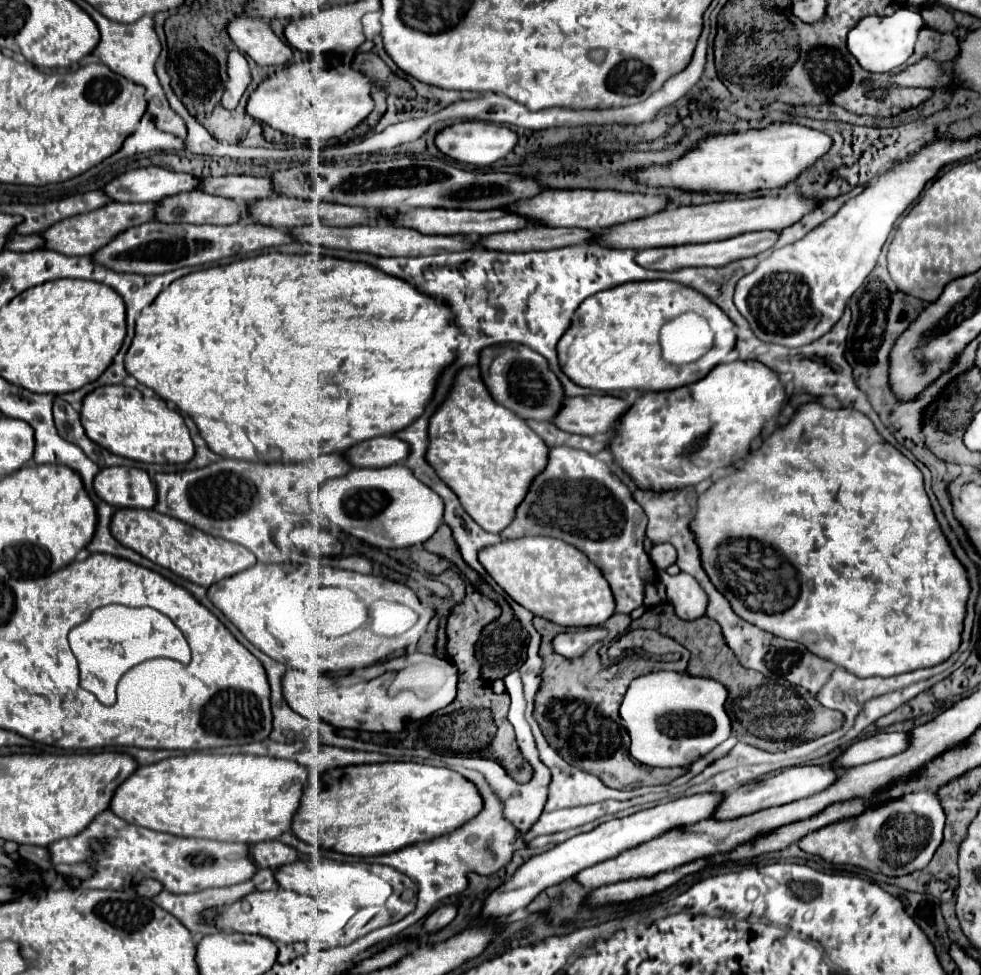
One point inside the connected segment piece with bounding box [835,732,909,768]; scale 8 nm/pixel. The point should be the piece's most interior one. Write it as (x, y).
(886, 744)

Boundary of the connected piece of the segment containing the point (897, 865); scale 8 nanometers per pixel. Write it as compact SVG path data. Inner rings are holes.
M911 792L909 796L881 802L873 810L867 808L849 820L839 820L819 828L817 832L809 832L797 842L797 846L803 852L821 856L833 864L851 864L873 872L883 872L887 876L903 876L929 864L943 840L943 824L945 812L941 808L941 800L937 800L937 794ZM909 824L913 824L913 828L905 828Z

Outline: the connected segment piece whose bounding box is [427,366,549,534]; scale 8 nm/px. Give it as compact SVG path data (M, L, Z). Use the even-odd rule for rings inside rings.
M471 366L463 368L457 374L453 392L429 420L427 462L433 464L439 478L459 496L465 512L483 530L499 534L513 522L513 516L517 514L517 504L525 500L525 492L529 492L533 476L537 476L537 472L547 466L549 446L525 424L525 420L517 418L509 408L501 408L501 404L497 404L493 396L489 396L489 390L481 380L479 368Z

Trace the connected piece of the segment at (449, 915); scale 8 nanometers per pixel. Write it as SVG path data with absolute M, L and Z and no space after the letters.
M453 904L441 906L441 908L437 908L435 912L431 912L431 914L425 918L423 930L425 930L427 934L435 934L435 932L439 932L443 926L447 926L447 924L455 918L455 914L457 914L457 908L455 908Z

